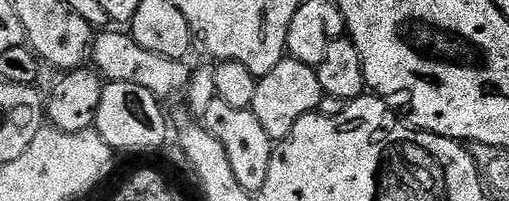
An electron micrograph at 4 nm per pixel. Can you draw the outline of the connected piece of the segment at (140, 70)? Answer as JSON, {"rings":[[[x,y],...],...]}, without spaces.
{"rings":[[[105,29],[94,38],[91,44],[91,63],[100,71],[106,80],[118,83],[127,81],[131,85],[143,85],[147,93],[162,101],[173,99],[186,90],[189,84],[191,67],[185,59],[159,57],[159,53],[151,53],[151,49],[143,49],[133,40],[132,34],[125,35],[121,29]]]}

